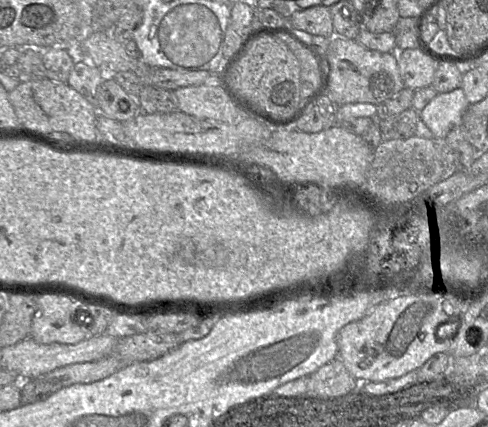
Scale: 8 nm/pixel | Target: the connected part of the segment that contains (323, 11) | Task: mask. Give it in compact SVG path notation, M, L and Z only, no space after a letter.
M314 5L294 12L288 20L289 24L296 29L311 35L319 35L328 39L335 36L329 7Z

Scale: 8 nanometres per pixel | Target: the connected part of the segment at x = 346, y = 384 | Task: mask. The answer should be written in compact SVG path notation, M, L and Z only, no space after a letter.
M339 358L320 367L308 376L307 394L326 400L343 396L355 389L355 378Z

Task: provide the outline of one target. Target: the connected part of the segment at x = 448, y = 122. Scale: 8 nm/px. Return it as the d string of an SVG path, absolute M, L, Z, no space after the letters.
M457 88L447 93L438 93L420 112L420 119L436 138L445 138L461 123L470 104L464 91Z

